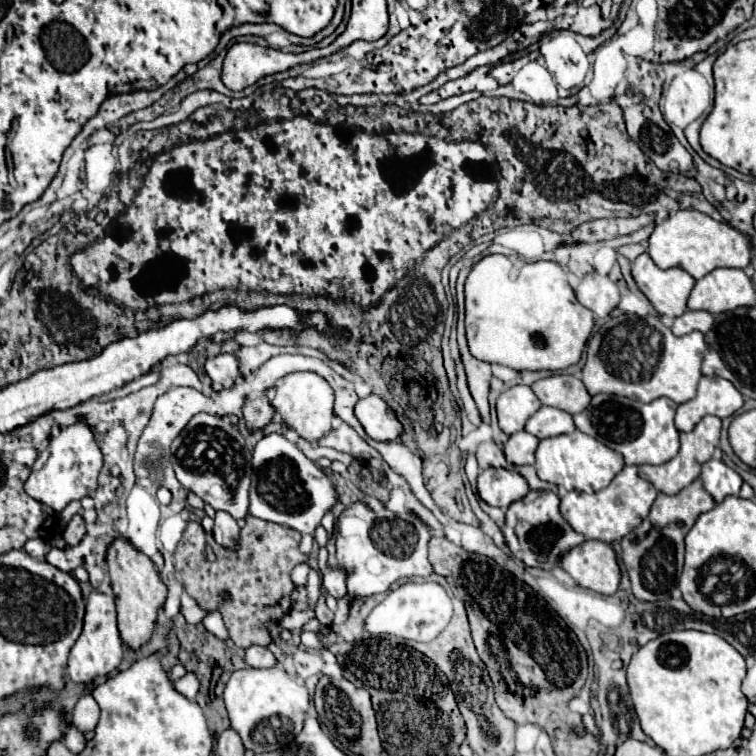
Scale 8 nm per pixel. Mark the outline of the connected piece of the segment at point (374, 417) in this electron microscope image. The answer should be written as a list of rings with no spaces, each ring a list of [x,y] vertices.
[[[367,395],[355,405],[355,417],[363,425],[365,433],[375,441],[397,441],[403,433],[391,407],[377,395]]]

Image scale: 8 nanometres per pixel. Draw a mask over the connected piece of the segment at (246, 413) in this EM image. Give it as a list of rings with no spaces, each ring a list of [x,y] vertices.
[[[265,395],[257,397],[257,399],[251,399],[251,401],[245,401],[243,405],[243,421],[245,421],[245,427],[249,433],[255,433],[259,429],[263,429],[271,417],[273,417],[273,407],[269,403],[269,399]]]

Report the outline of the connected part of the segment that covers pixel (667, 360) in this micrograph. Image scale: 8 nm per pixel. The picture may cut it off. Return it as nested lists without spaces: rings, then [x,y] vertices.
[[[621,315],[607,319],[587,343],[587,363],[583,367],[583,385],[589,395],[613,393],[641,403],[669,397],[677,405],[695,397],[701,379],[701,361],[707,351],[703,333],[693,331],[675,337],[657,315],[637,317]]]

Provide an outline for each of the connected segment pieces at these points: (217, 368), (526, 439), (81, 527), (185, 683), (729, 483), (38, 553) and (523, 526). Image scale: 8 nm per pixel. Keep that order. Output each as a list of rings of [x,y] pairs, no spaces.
[[[219,353],[205,361],[205,373],[211,381],[223,389],[233,387],[235,379],[239,377],[239,363],[231,353]]]
[[[527,431],[513,433],[503,447],[507,463],[511,463],[511,465],[533,465],[537,445],[539,445],[539,439],[529,435]]]
[[[75,515],[69,525],[63,531],[63,539],[67,541],[67,545],[77,545],[81,539],[85,537],[85,521],[81,519],[81,515]]]
[[[187,673],[187,675],[181,677],[179,681],[175,681],[175,689],[177,689],[181,695],[185,695],[187,699],[195,699],[195,695],[197,695],[197,691],[199,691],[199,681],[197,681],[197,677],[195,677],[193,673]]]
[[[717,459],[703,463],[701,481],[705,491],[715,499],[715,503],[721,503],[729,495],[737,495],[743,485],[741,477],[733,469],[729,469],[723,461]]]
[[[31,539],[27,545],[25,545],[25,551],[31,555],[31,557],[45,557],[49,553],[49,549],[45,551],[45,541],[43,539]]]
[[[529,491],[523,499],[511,503],[503,525],[503,535],[511,553],[519,561],[527,567],[539,569],[551,569],[567,551],[571,551],[571,547],[585,541],[585,537],[573,531],[571,525],[559,515],[559,497],[551,491]]]

